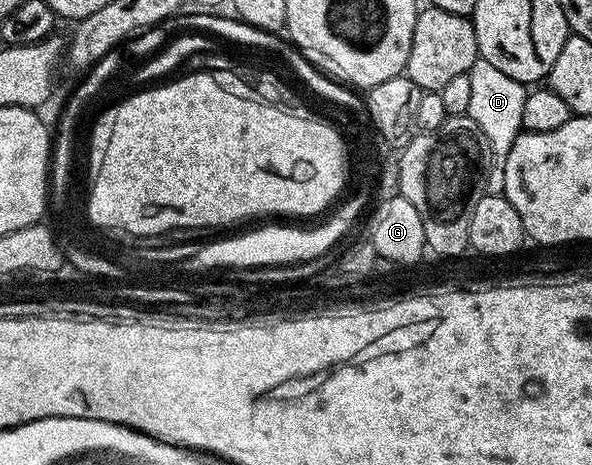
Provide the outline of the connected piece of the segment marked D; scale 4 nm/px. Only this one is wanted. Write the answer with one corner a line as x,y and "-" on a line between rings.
478,59
468,72
471,79
471,107
468,116
479,123
479,131
489,144
489,177
485,180
485,191
488,196
499,197
505,192
503,171
507,167
507,155
515,143
518,133
522,132
523,103
527,92
520,81
511,79
511,75
503,75
499,67

